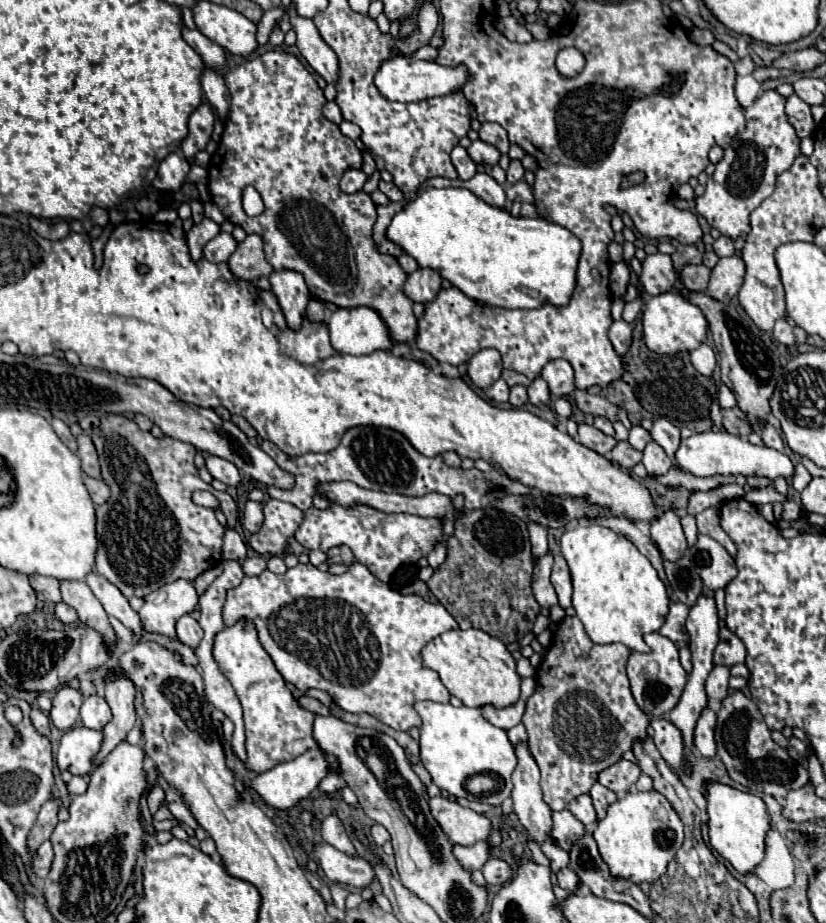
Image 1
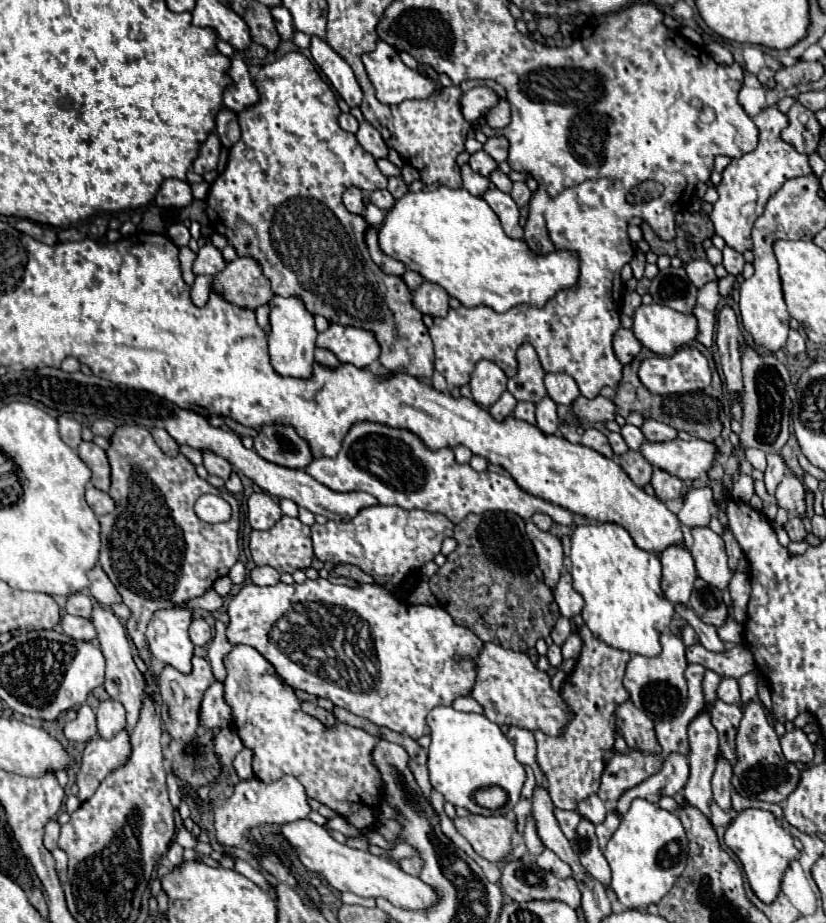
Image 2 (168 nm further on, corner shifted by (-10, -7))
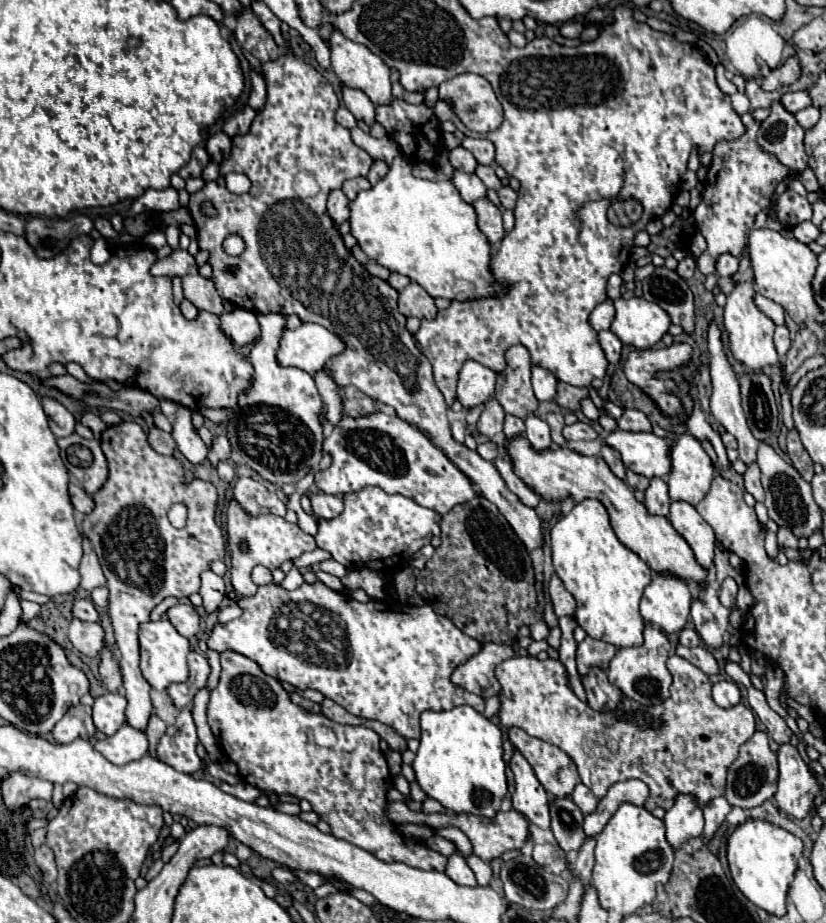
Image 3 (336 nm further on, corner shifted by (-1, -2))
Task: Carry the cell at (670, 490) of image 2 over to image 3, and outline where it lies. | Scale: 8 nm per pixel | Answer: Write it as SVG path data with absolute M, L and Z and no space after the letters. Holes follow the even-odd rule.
M652 478L650 488L646 490L644 506L654 516L668 516L670 496L668 496L668 490L666 490L666 482L662 478Z

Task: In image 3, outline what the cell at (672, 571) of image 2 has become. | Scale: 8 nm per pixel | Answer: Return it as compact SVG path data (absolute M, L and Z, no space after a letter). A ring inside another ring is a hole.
M654 574L650 586L640 600L640 614L644 622L656 624L664 634L680 632L690 616L690 590L686 582L674 576Z

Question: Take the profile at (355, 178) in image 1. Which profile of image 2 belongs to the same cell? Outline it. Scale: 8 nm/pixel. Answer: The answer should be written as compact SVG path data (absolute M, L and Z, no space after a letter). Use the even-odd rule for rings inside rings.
M347 187L347 191L343 193L343 203L351 213L365 213L365 205L363 205L363 193L357 187Z

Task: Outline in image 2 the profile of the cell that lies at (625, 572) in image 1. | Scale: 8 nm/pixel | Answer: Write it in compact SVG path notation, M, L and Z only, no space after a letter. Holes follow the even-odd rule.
M615 523L577 525L571 535L573 587L585 599L583 621L591 633L609 647L633 655L657 657L661 653L659 637L669 629L675 605L661 589L659 559L639 549L629 533Z

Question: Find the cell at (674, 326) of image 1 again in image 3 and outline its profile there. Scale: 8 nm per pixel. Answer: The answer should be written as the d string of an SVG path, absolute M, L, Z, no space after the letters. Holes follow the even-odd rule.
M618 298L614 300L614 320L610 330L626 346L652 348L670 328L670 316L654 302L644 298Z

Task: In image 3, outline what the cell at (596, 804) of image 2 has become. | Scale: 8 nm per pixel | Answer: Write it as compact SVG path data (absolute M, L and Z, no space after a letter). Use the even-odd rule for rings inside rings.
M578 784L574 788L574 792L570 794L570 798L576 802L576 806L582 810L582 814L590 814L598 806L598 798L584 784Z

